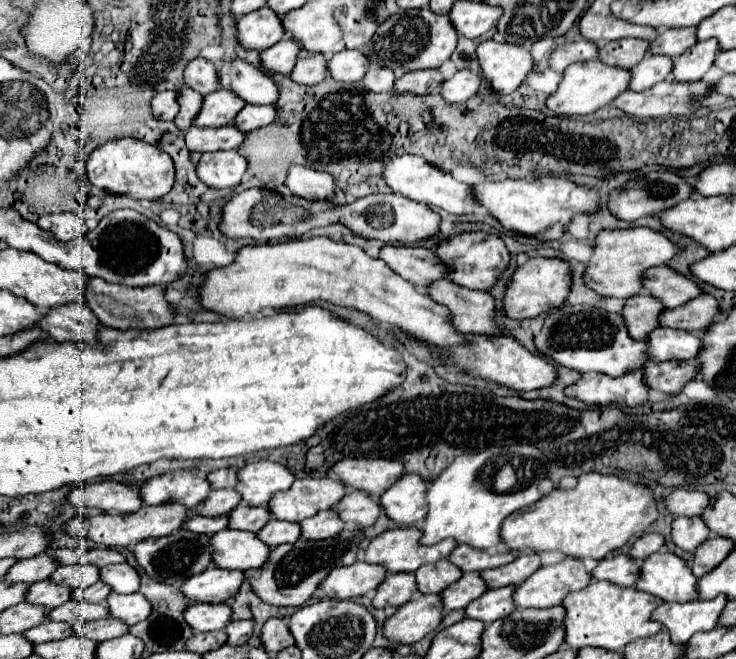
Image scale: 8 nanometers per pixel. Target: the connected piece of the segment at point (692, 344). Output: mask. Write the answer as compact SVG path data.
M660 328L648 338L648 354L656 362L692 360L702 352L702 340L686 330Z

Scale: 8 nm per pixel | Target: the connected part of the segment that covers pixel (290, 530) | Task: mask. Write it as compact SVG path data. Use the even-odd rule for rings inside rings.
M270 520L258 534L256 534L266 546L276 548L286 542L296 542L300 538L300 526L296 522L280 522L280 520Z

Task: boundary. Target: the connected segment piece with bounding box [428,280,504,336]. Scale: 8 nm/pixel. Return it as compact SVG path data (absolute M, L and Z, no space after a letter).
M440 280L440 284L432 284L432 288L428 288L428 294L432 300L440 300L440 304L450 308L452 324L456 324L460 332L486 336L504 334L502 326L496 322L496 306L490 292L478 292L448 280Z

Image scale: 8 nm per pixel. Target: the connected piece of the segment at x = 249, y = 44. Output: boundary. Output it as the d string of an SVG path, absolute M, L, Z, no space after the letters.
M260 8L236 20L236 40L244 50L266 50L280 42L284 28L280 28L280 16L270 8Z

